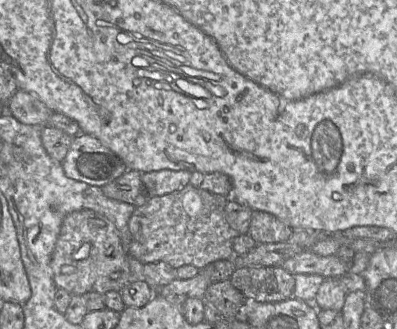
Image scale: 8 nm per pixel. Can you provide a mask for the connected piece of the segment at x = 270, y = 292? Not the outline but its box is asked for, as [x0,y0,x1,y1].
[229,267,295,302]

